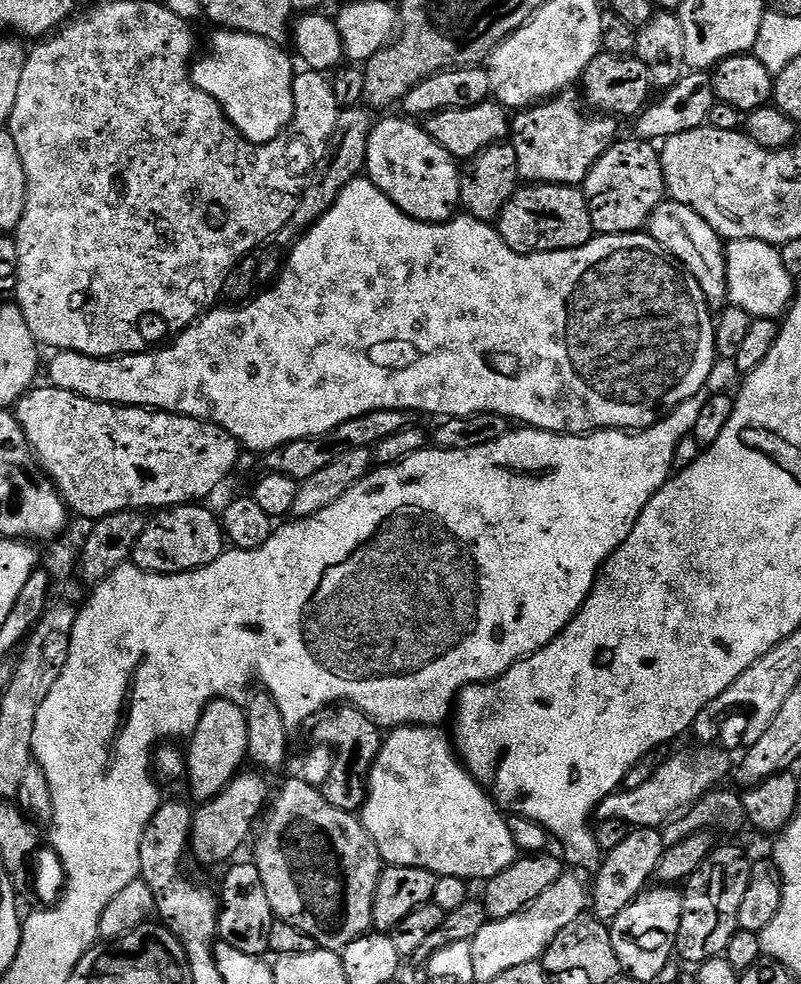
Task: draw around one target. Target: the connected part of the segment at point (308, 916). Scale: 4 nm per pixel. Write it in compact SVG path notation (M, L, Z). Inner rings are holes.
M304 779L290 781L274 800L275 796L267 809L264 829L261 832L259 829L254 856L258 874L262 874L262 886L266 886L266 898L270 898L273 917L290 922L290 926L298 926L298 930L310 934L319 947L343 953L350 942L369 935L372 928L374 894L378 890L378 878L386 867L378 846L374 846L359 815L330 806L323 791L308 785Z

